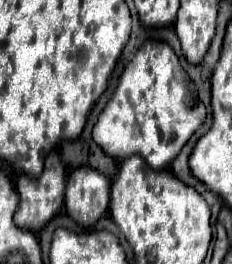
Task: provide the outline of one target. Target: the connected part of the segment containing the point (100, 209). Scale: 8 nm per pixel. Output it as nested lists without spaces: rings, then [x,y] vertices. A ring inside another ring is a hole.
[[[75,168],[67,178],[65,208],[75,222],[95,224],[109,208],[109,180],[95,168]]]

